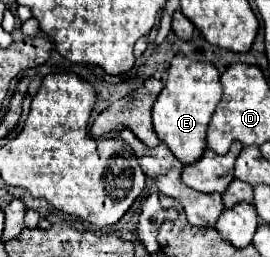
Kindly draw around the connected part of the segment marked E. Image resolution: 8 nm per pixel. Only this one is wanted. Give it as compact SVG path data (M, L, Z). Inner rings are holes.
M181 53L173 57L167 83L153 105L153 127L157 137L183 165L199 161L203 149L207 149L207 125L221 95L223 89L219 81L219 71L211 63L195 63Z

